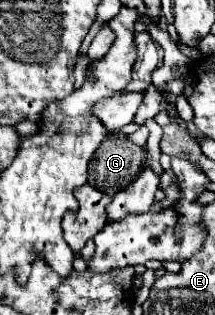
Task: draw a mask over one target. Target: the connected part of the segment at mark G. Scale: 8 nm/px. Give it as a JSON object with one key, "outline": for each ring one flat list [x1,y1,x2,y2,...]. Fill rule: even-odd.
{"outline":[[108,137,90,161,88,183,112,197,116,189,122,189,136,177,140,161,144,161,144,153,138,145,132,145,122,137]]}

